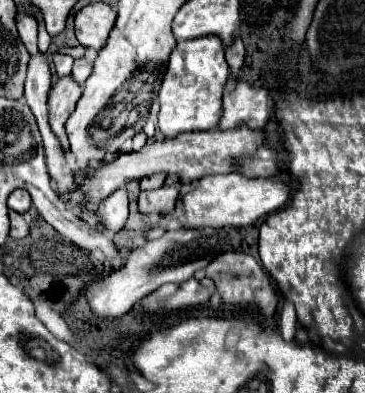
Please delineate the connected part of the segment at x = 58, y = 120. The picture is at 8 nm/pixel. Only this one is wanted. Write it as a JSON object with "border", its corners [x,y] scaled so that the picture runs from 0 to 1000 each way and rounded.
{"border":[[[170,196],[159,201],[159,211],[142,221],[137,232],[137,252],[132,252],[132,298],[137,298],[137,323],[142,338],[159,349],[175,394],[186,394],[186,344],[181,344],[181,308],[197,293],[208,257],[219,252],[225,232],[219,216],[197,206],[197,196]]]}

